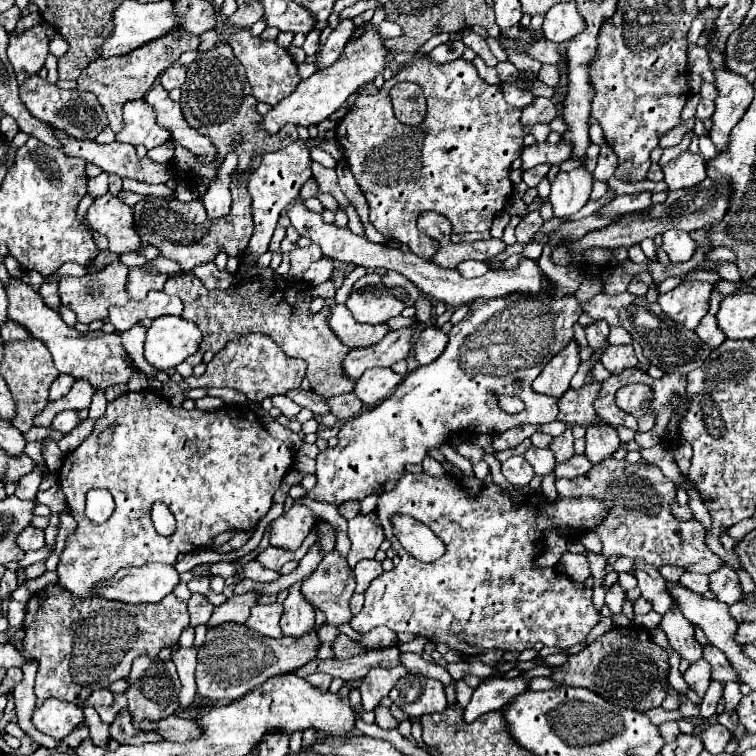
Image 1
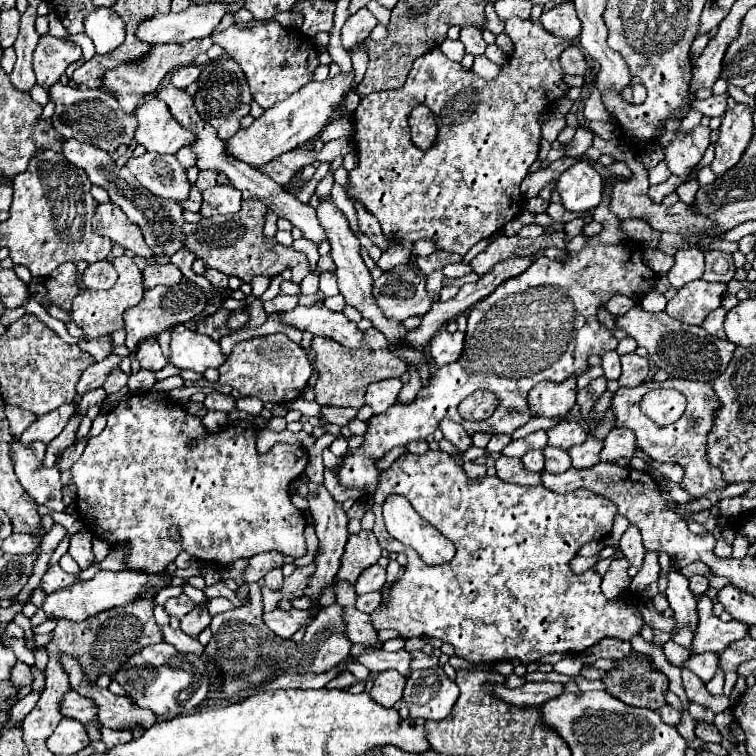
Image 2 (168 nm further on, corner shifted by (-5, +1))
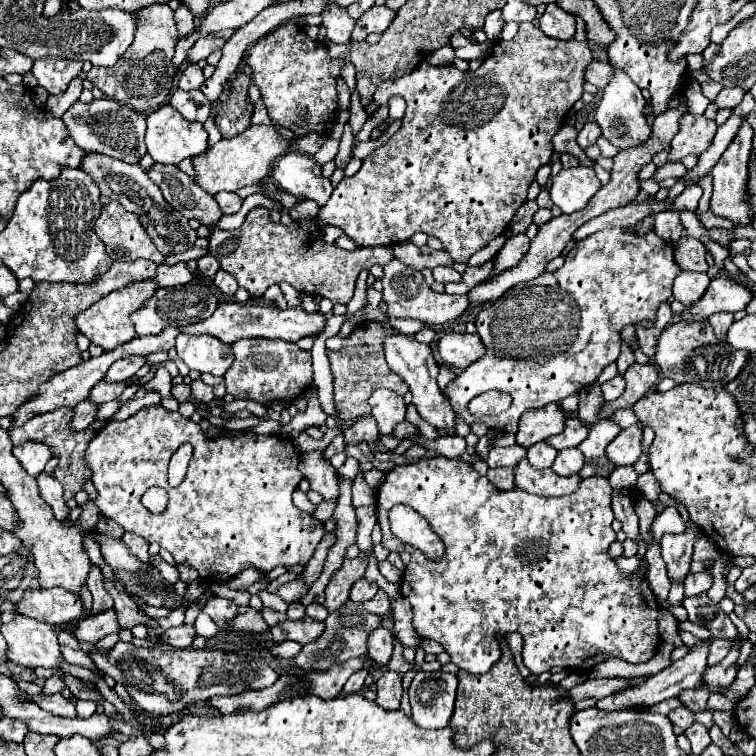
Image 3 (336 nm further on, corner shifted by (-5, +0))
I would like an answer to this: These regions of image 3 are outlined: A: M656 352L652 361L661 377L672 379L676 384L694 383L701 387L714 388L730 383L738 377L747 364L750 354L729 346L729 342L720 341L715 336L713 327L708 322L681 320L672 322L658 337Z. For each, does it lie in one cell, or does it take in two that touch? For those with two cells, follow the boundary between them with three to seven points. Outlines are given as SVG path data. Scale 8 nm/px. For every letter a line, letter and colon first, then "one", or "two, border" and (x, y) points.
A: one

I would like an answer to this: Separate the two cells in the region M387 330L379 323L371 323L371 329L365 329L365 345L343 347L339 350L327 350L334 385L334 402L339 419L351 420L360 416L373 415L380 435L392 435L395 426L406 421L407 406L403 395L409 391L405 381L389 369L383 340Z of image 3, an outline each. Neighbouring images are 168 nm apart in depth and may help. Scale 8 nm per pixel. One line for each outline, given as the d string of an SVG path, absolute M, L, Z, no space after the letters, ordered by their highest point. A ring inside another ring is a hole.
M371 323L371 329L365 329L365 345L326 351L333 378L334 402L340 420L370 415L372 410L368 399L377 389L387 388L402 396L409 391L405 381L389 369L386 363L383 340L386 339L387 334L387 330L382 325Z
M387 388L373 391L368 403L375 422L377 422L380 435L392 435L395 426L406 421L407 406L403 396Z

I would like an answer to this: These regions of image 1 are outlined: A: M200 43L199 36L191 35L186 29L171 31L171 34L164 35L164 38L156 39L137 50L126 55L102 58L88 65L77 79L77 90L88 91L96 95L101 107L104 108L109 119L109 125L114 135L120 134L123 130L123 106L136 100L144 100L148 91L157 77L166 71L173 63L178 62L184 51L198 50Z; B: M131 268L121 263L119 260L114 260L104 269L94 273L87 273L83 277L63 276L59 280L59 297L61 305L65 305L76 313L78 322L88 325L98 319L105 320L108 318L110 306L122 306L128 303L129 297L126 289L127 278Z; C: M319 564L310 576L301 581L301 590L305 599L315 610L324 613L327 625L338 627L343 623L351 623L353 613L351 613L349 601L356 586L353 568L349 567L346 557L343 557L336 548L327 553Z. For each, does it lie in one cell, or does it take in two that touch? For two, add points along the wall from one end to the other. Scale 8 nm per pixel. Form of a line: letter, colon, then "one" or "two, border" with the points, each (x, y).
A: one
B: one
C: one

